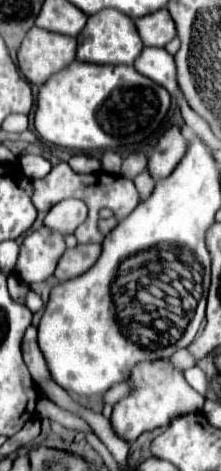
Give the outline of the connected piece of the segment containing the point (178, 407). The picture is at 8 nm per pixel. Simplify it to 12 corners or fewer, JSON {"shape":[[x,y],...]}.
{"shape":[[168,359],[134,365],[114,405],[116,433],[134,441],[204,397]]}

